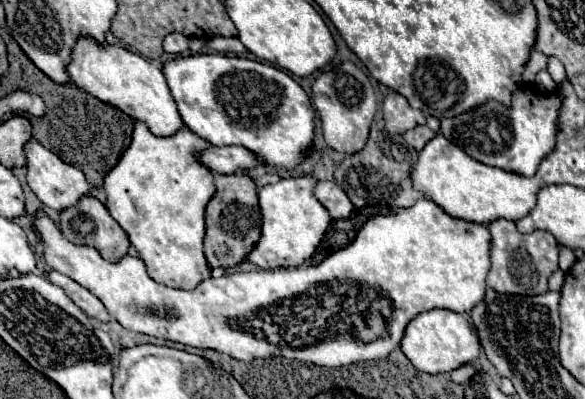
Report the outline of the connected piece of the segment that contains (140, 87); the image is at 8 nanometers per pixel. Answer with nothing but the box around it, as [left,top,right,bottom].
[66,37,184,137]

